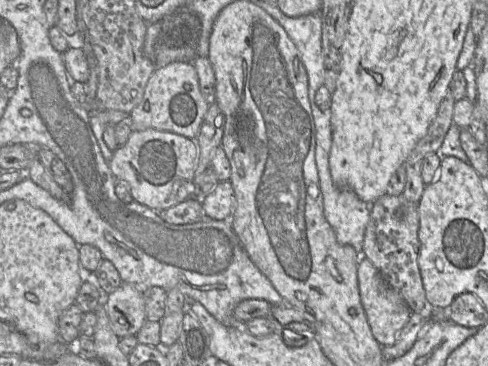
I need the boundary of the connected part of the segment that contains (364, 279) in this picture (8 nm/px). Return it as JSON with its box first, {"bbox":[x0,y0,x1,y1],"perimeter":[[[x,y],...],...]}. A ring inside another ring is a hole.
{"bbox":[357,257,411,346],"perimeter":[[[367,257],[360,260],[357,276],[361,303],[374,338],[381,346],[393,344],[398,333],[410,319],[411,310],[409,306],[400,293],[387,284]]]}

